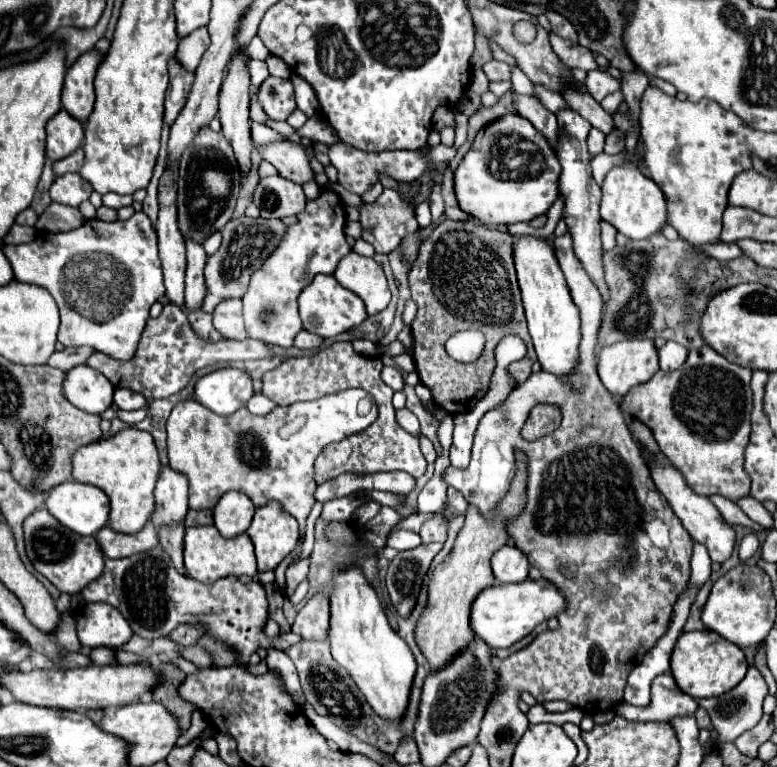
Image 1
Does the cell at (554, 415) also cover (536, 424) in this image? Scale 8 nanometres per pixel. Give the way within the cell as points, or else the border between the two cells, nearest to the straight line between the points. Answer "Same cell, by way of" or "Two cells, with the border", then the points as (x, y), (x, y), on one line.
Same cell, by way of (545, 420)

